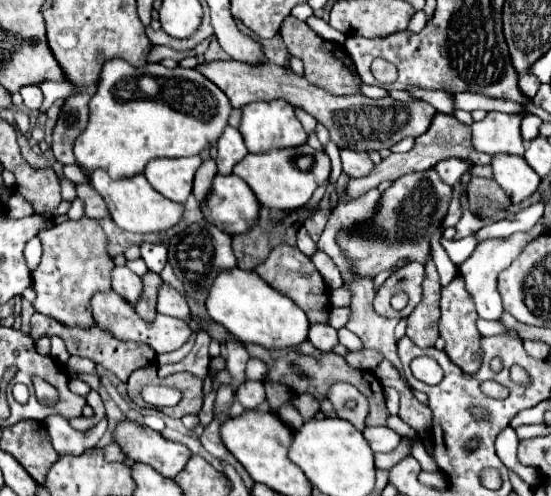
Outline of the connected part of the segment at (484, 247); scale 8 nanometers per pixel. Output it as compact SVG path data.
M513 233L511 237L505 237L505 239L487 239L487 241L481 241L475 247L475 251L459 265L459 275L465 281L467 293L475 301L475 309L477 309L479 317L483 317L483 319L499 319L501 317L503 305L501 305L499 291L497 291L497 275L521 253L521 249L525 247L527 241L533 241L527 233Z

